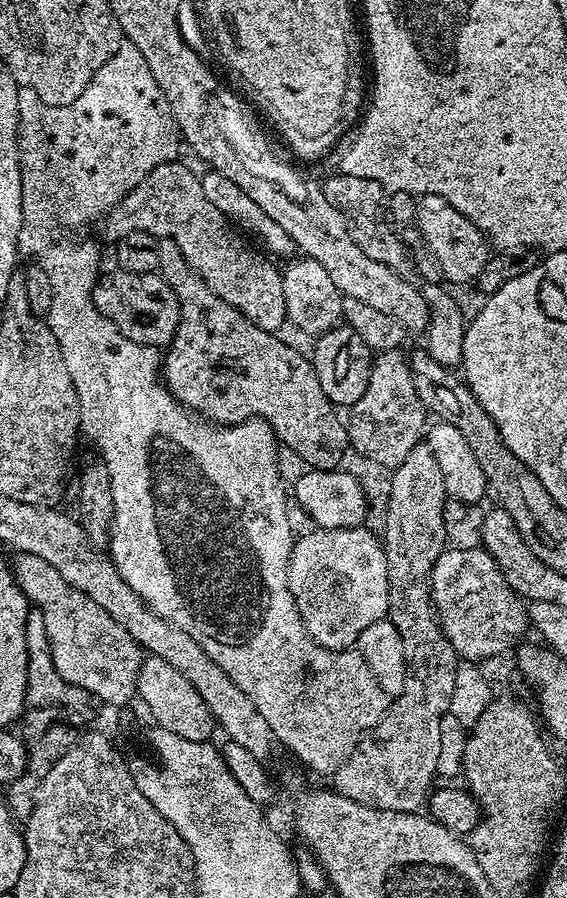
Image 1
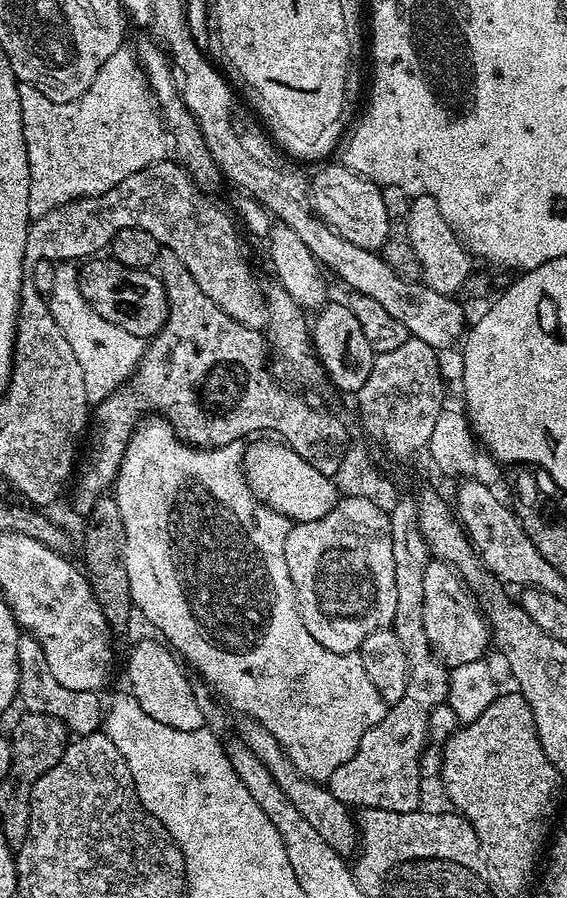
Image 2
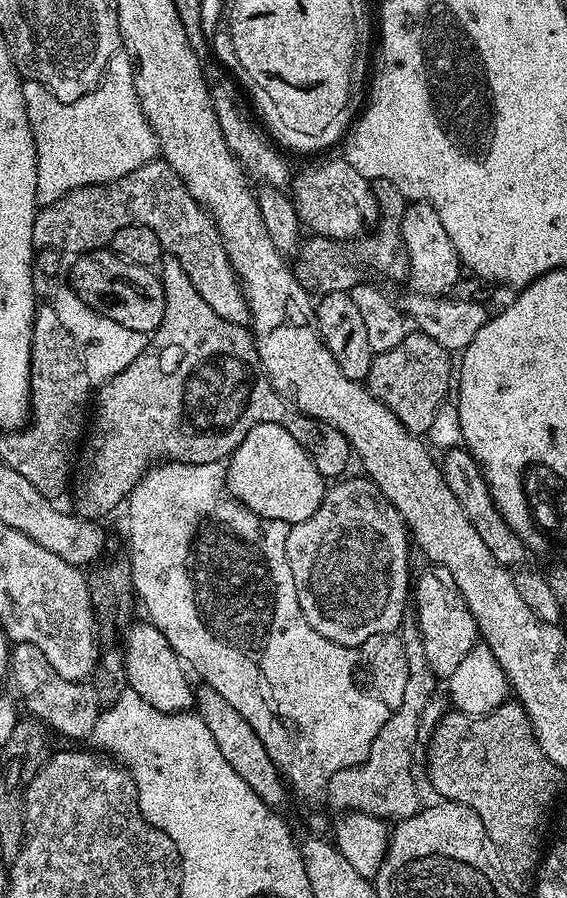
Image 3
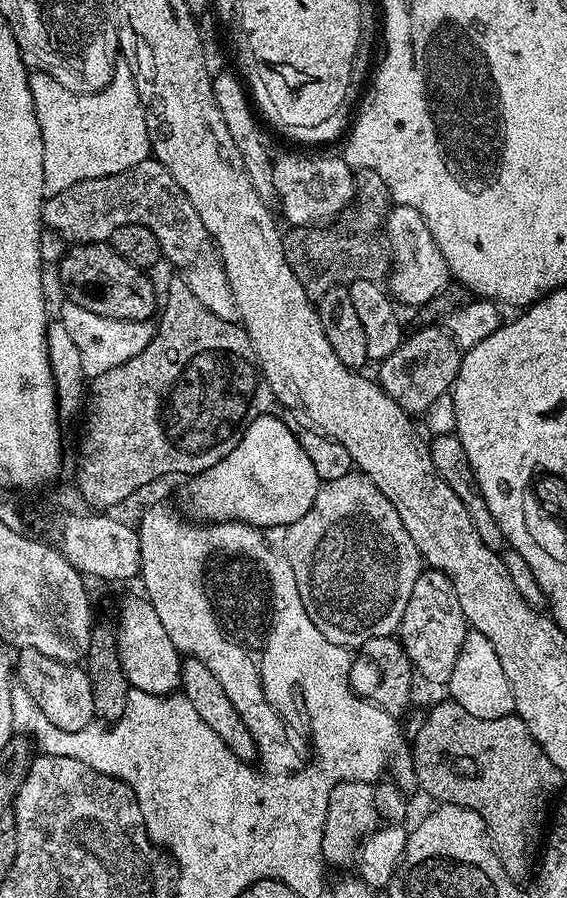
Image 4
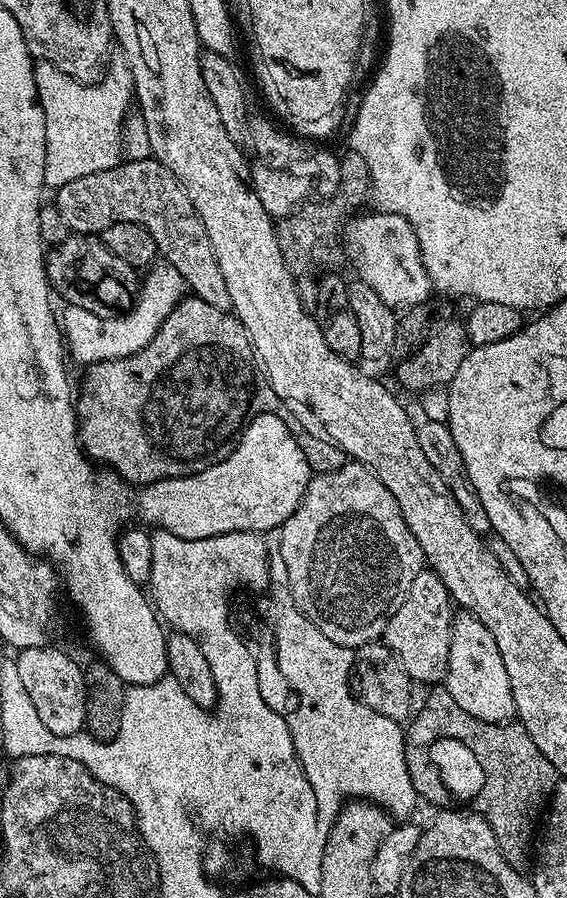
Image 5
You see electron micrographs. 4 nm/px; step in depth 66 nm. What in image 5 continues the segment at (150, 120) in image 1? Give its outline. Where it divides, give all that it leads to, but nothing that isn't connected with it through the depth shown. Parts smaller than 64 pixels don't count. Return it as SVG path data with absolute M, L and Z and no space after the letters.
M123 52L111 53L106 71L95 84L83 84L68 76L58 66L45 60L34 64L34 82L46 118L46 166L44 183L55 190L98 170L110 170L121 163L124 134L130 109L134 104L132 71Z

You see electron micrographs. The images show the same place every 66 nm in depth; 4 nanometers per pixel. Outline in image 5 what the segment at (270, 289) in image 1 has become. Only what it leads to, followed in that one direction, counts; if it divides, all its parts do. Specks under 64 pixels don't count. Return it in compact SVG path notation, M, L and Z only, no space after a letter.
M155 158L147 160L129 160L116 164L110 170L98 170L94 174L82 174L82 178L74 178L74 182L66 182L66 186L55 189L54 203L62 214L64 225L76 234L102 234L106 226L114 226L114 222L138 222L138 226L146 226L150 234L154 234L156 251L167 263L172 264L185 280L191 295L202 302L210 302L210 306L231 309L230 293L226 291L226 278L222 278L222 269L218 267L218 258L214 254L214 246L210 246L210 234L206 234L206 226L202 226L202 218L194 210L186 190Z

